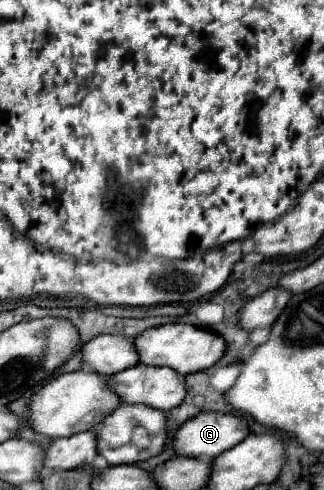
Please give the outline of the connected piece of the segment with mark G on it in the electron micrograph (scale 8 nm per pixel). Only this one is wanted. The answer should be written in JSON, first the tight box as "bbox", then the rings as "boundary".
{"bbox":[173,413,249,457],"boundary":[[[199,413],[185,421],[173,435],[173,449],[183,457],[211,457],[235,447],[249,435],[247,423],[235,415]]]}

